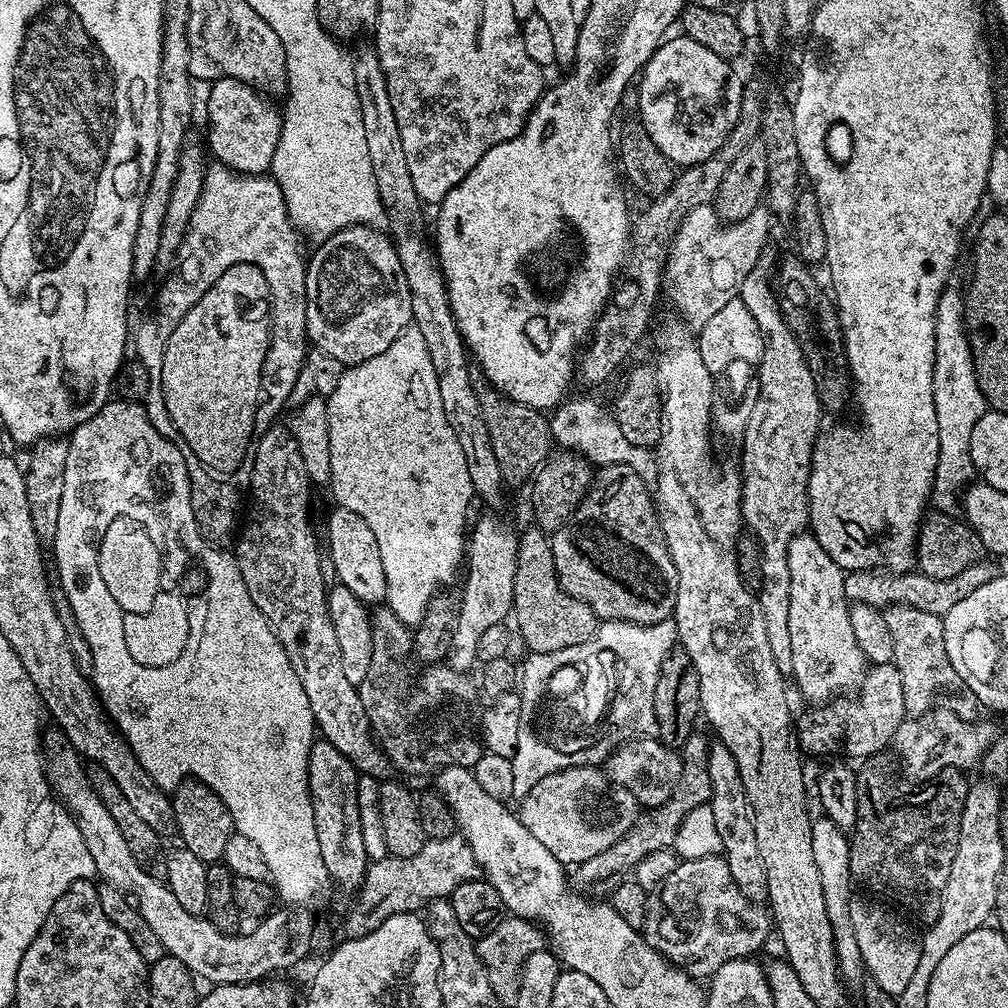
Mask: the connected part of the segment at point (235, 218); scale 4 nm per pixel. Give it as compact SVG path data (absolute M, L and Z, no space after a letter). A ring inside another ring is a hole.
M219 162L205 167L202 194L192 211L184 243L180 245L179 259L171 269L172 276L165 278L152 313L149 311L143 317L134 336L135 355L146 366L153 390L162 386L162 358L170 334L174 334L178 322L186 318L190 306L214 286L212 256L236 256L237 264L257 264L262 274L266 274L270 339L262 366L260 401L254 414L254 426L257 433L263 434L277 423L276 415L285 411L290 390L301 383L310 351L306 326L306 256L300 253L299 239L297 229L288 219L282 190L275 180L264 174L233 172Z

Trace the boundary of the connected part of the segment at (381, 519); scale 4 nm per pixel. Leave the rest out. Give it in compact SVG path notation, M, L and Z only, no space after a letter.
M409 326L378 358L370 358L361 364L353 364L345 367L344 372L338 378L338 387L326 396L329 418L330 440L330 474L332 481L330 490L336 495L335 503L346 510L354 510L366 526L374 534L376 552L380 555L380 569L384 571L386 582L386 606L403 624L418 626L426 614L428 604L433 596L441 591L443 584L448 584L457 576L462 568L462 555L466 550L466 524L464 519L468 516L468 507L474 501L474 489L470 482L470 470L466 466L466 454L462 454L462 445L458 443L458 434L450 426L446 418L446 410L442 410L442 398L438 395L438 374L434 374L434 362L430 362L430 352L426 350L426 342L422 339L422 333L415 326Z

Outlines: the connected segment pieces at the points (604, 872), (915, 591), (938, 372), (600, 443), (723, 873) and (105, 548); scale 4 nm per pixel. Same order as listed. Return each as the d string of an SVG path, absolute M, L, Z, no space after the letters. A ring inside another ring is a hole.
M693 734L682 749L682 770L678 778L678 786L674 786L674 794L670 794L670 798L666 798L662 806L647 809L637 819L635 826L614 846L610 846L602 854L596 854L594 858L578 865L575 869L577 882L596 884L599 880L610 879L611 876L619 877L621 874L631 873L636 865L641 864L652 853L660 852L663 848L672 848L675 836L686 816L696 807L707 805L712 799L712 787L708 773L709 751L709 741L704 741L700 734Z
M982 558L977 564L972 564L962 574L945 580L935 580L921 574L919 571L901 572L893 574L883 570L870 572L849 572L845 575L846 598L852 604L865 604L871 608L883 610L893 604L912 606L914 610L924 610L926 614L934 614L943 618L956 603L962 602L966 594L974 594L978 586L986 586L998 574L997 561L992 558Z
M944 291L938 298L936 321L934 322L934 414L938 418L938 466L934 490L961 491L973 479L974 469L970 458L970 434L974 422L982 418L986 410L982 390L978 390L978 378L972 361L972 347L968 345L969 331L964 326L964 299L961 293Z
M588 398L563 401L553 409L549 417L549 432L553 443L563 451L576 452L587 462L597 467L606 465L628 465L645 483L655 483L657 470L653 451L627 441L613 415L605 413L604 407Z
M719 854L693 860L681 859L677 863L674 874L667 876L648 897L642 935L659 956L664 956L686 975L710 978L726 962L755 957L755 952L768 940L768 928L770 932L769 909L763 903L746 898L742 890L738 890L738 882L734 882L730 866L724 861L723 855Z
M109 402L105 404L102 410L98 410L98 414L94 414L94 418L82 422L82 426L78 426L70 434L70 439L68 440L69 453L66 454L61 513L59 515L57 534L54 541L54 547L56 547L56 564L61 568L59 570L61 573L74 573L80 580L80 621L76 623L76 628L82 634L88 632L88 636L92 636L90 650L96 648L96 654L92 657L91 668L100 668L100 676L104 676L103 696L108 696L108 692L112 692L112 696L124 696L124 700L120 700L120 704L124 704L124 712L136 712L136 740L152 740L154 742L154 772L152 776L154 777L156 787L165 790L175 790L183 780L189 778L201 780L207 788L214 790L214 794L218 794L218 798L227 806L228 813L232 819L233 829L235 829L239 835L250 838L250 842L254 842L254 846L258 846L258 850L262 850L262 854L266 858L266 866L272 864L272 868L284 868L284 856L288 856L288 848L292 848L292 843L296 841L296 832L300 832L300 828L313 828L315 826L314 806L312 805L312 797L309 796L308 790L308 759L310 758L311 746L318 729L316 727L314 714L310 710L310 698L306 698L306 690L302 690L302 682L298 682L298 674L294 670L294 666L290 662L286 650L278 642L274 630L266 622L266 618L258 610L258 606L254 606L254 602L242 582L242 574L236 565L235 555L233 555L231 551L219 552L219 550L216 549L219 547L209 546L204 537L201 536L200 527L196 524L196 515L192 509L192 483L190 482L190 474L186 470L185 453L181 451L179 447L176 449L175 446L152 425L152 420L148 417L148 412L144 407L145 405L140 402Z

